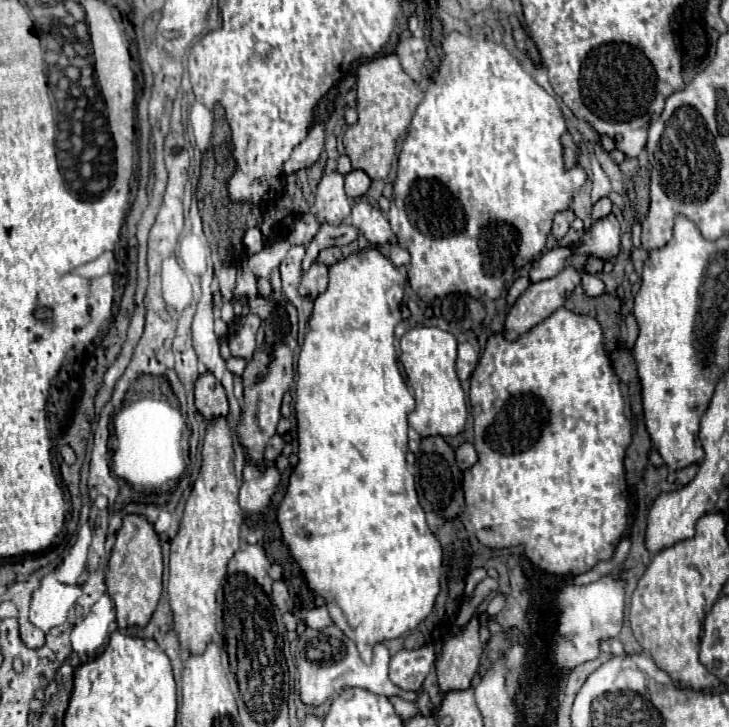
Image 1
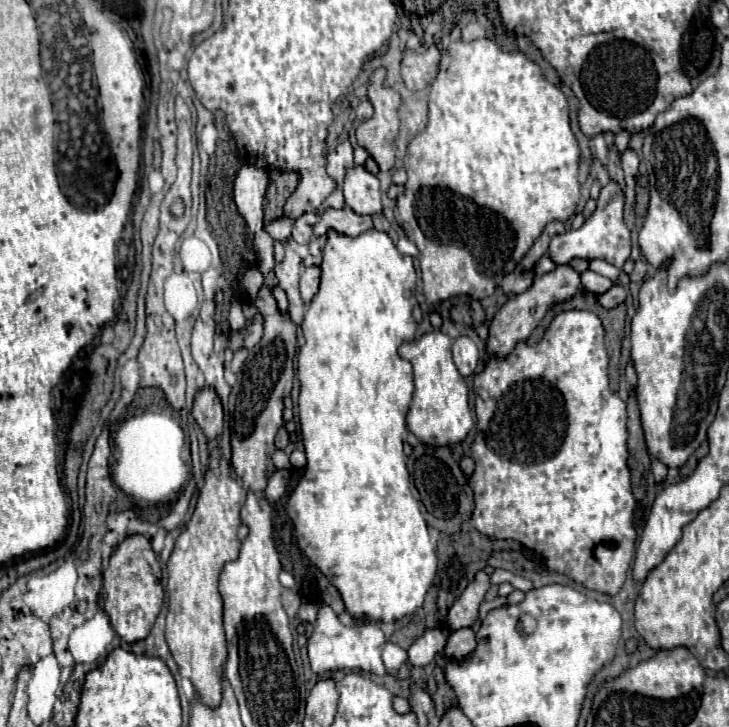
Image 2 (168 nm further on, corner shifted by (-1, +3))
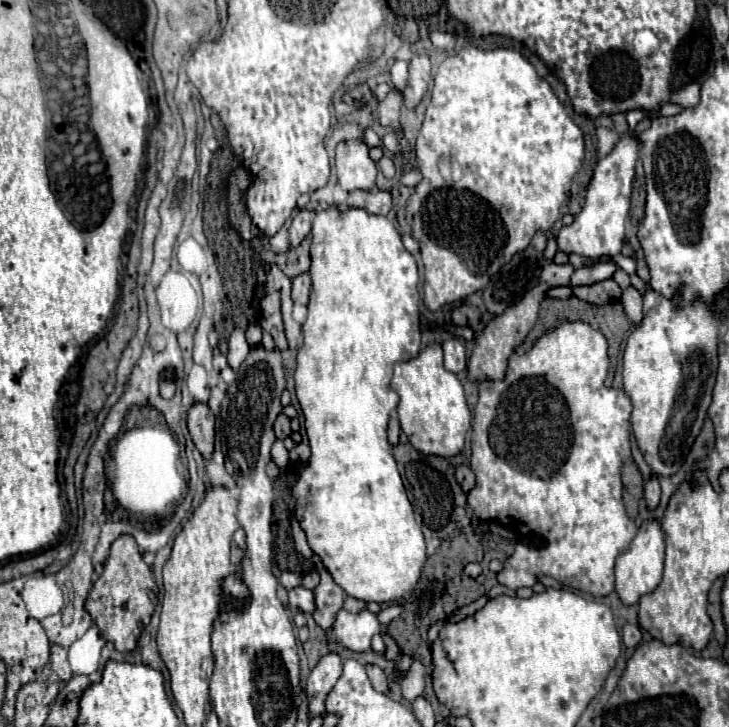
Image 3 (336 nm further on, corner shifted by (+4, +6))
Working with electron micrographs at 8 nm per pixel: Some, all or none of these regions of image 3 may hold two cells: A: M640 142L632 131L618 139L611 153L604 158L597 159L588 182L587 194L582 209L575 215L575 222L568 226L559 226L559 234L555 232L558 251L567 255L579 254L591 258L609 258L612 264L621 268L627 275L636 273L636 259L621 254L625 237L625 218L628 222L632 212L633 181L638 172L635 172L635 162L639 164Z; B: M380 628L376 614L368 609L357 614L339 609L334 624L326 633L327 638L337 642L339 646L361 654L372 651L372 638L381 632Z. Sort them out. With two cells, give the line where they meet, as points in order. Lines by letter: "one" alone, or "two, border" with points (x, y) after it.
A: one
B: one

